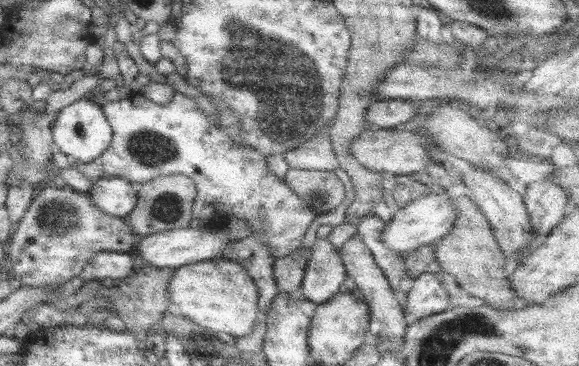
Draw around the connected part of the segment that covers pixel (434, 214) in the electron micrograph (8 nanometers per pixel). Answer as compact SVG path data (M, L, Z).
M445 194L421 196L415 202L394 211L393 216L386 221L382 241L389 250L396 250L397 254L405 256L407 252L410 253L419 247L439 240L443 234L451 230L454 218L453 204L449 202L449 198Z

